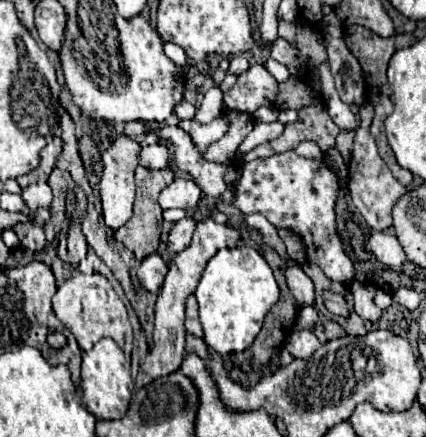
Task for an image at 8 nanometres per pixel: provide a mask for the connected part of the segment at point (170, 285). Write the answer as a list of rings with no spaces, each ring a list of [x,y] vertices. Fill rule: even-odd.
[[[206,218],[202,222],[198,222],[192,242],[186,250],[178,252],[170,264],[168,264],[168,276],[164,280],[162,290],[158,292],[158,300],[156,300],[156,324],[154,324],[154,348],[148,352],[148,358],[140,364],[140,376],[138,376],[138,386],[142,388],[148,382],[152,382],[158,376],[166,376],[174,370],[180,368],[182,360],[184,360],[184,304],[186,298],[196,290],[200,276],[206,268],[206,262],[224,246],[234,248],[240,240],[240,230],[226,226],[226,224],[218,224],[212,218]]]

